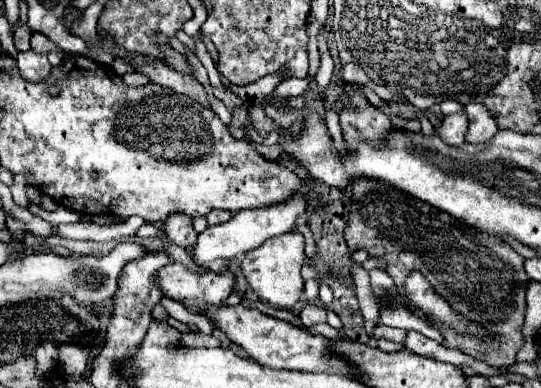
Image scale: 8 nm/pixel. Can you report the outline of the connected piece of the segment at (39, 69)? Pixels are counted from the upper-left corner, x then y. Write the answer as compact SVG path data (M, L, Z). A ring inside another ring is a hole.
M31 49L17 55L17 67L19 67L21 75L31 83L45 79L51 71L51 63L47 61L47 55L37 55Z

